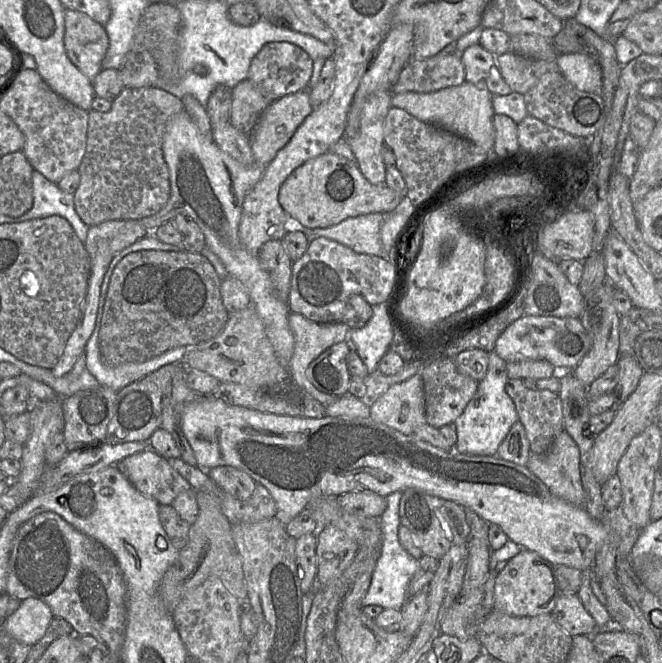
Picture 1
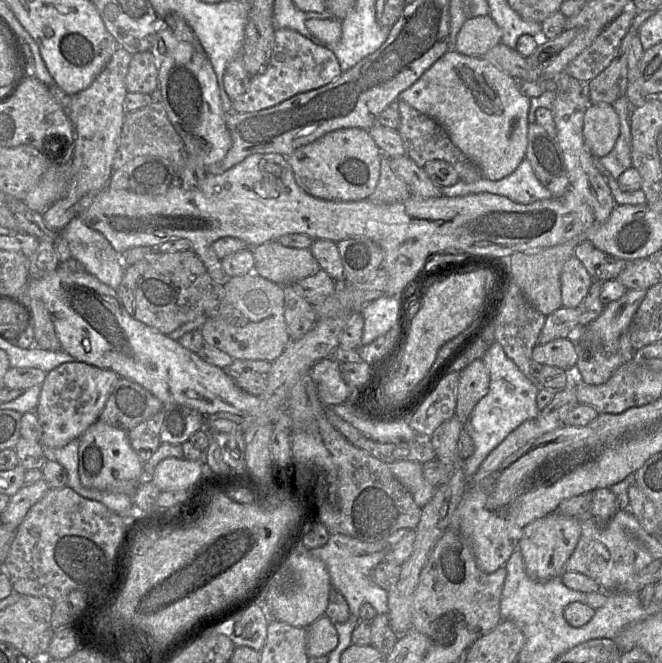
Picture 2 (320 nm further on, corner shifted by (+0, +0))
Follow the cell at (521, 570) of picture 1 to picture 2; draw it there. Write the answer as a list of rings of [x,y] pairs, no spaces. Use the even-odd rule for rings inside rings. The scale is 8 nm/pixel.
[[[553,512],[531,522],[524,528],[518,545],[527,574],[540,581],[560,577],[566,562],[577,546],[580,535],[579,517]]]

